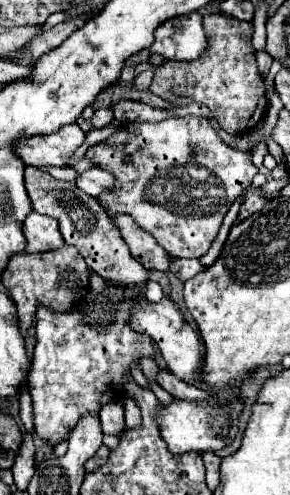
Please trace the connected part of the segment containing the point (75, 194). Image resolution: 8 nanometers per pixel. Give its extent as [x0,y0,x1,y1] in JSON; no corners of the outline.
[25,166,149,288]

